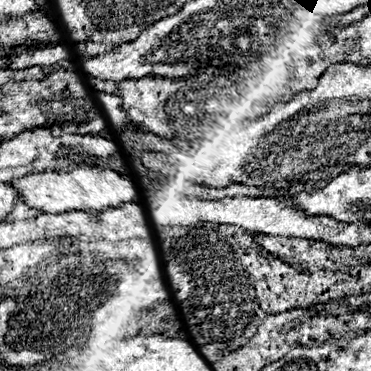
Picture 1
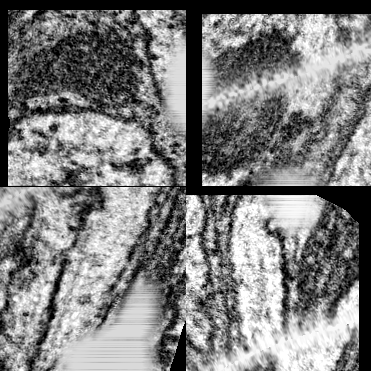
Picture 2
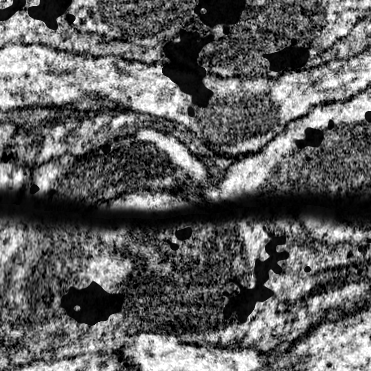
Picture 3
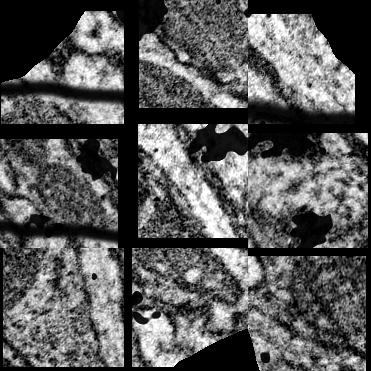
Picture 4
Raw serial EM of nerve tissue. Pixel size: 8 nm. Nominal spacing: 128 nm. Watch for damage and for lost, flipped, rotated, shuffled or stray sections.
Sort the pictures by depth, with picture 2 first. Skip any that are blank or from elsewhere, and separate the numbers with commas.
2, 4, 1, 3

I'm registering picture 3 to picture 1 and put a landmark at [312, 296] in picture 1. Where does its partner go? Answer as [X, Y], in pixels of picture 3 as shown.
[318, 269]

